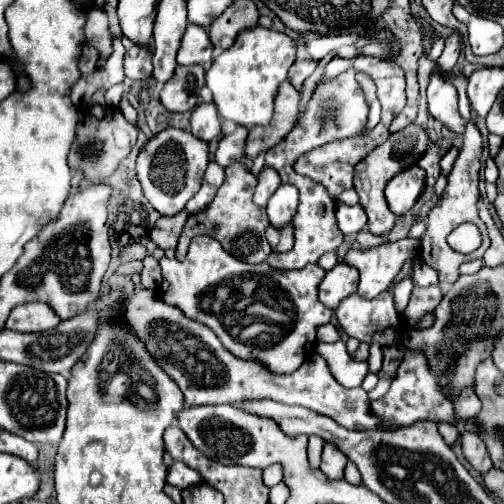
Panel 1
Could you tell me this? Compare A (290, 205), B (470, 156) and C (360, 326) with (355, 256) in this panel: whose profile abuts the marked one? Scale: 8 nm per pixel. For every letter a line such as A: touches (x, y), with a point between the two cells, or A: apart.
A: apart
B: touches (419, 245)
C: touches (370, 298)

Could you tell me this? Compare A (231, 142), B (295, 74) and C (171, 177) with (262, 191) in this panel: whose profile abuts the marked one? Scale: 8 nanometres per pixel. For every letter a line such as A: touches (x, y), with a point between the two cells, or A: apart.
A: apart
B: apart
C: apart

